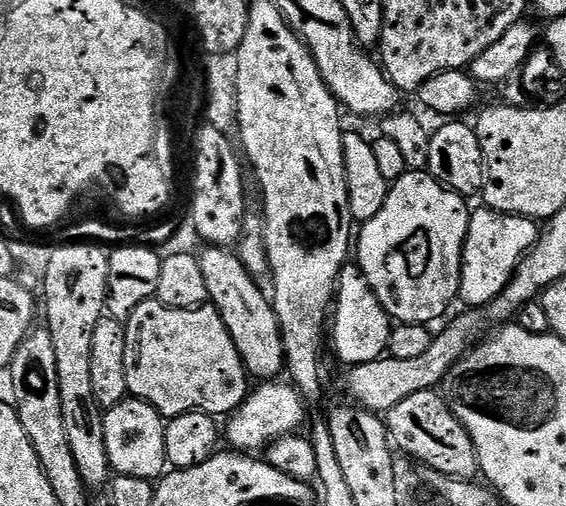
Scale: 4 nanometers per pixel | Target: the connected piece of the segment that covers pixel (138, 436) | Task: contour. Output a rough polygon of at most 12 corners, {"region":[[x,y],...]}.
{"region":[[128,398],[106,409],[105,448],[120,476],[168,471],[165,417]]}

